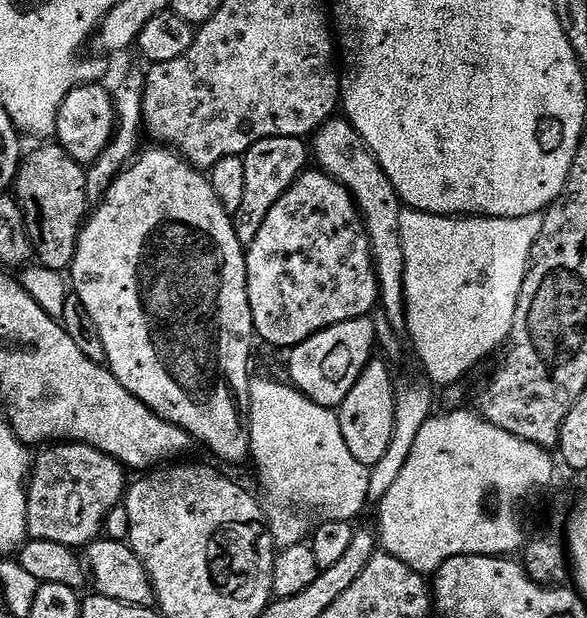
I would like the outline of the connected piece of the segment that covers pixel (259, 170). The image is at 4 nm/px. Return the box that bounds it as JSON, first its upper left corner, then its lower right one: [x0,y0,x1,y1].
[232,137,310,245]

